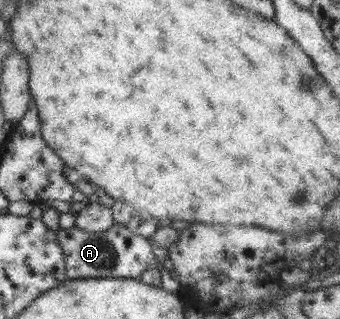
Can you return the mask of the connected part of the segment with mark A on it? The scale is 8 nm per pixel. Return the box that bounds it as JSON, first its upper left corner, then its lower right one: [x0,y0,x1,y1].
[57,224,181,294]

